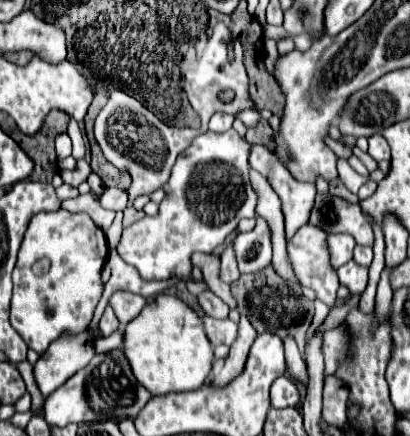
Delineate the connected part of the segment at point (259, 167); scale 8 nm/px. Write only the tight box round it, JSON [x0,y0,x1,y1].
[250,145,316,237]

